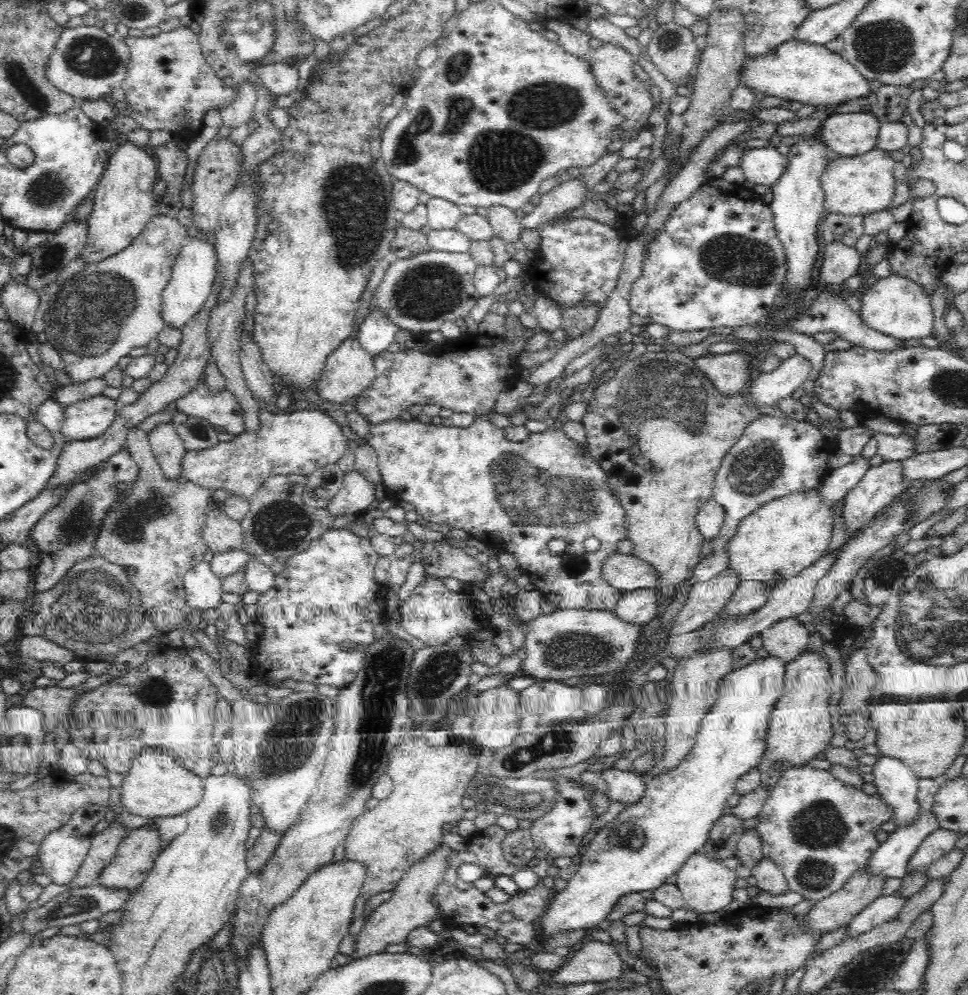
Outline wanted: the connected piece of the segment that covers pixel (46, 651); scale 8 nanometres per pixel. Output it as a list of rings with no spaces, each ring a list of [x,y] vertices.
[[[23,637],[20,640],[19,655],[30,662],[60,662],[60,666],[75,660],[72,652],[39,637]]]

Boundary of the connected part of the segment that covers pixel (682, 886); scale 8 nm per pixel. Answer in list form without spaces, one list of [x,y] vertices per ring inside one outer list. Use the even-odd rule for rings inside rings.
[[[700,850],[686,859],[686,862],[675,872],[675,877],[676,889],[683,895],[685,906],[696,914],[702,914],[728,907],[733,899],[734,881],[738,876],[734,869],[728,869],[721,861],[709,857]]]

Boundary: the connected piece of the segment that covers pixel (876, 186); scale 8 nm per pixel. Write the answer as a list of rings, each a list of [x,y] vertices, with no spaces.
[[[877,147],[861,156],[839,157],[838,160],[830,161],[821,177],[824,212],[828,215],[863,218],[865,215],[891,208],[896,186],[894,164],[891,154]]]

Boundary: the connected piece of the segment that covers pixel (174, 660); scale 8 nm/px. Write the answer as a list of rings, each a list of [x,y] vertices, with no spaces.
[[[163,647],[137,668],[118,673],[111,682],[78,696],[72,704],[69,738],[82,757],[95,759],[108,772],[125,776],[131,764],[146,747],[159,747],[180,759],[184,768],[202,779],[212,776],[212,768],[220,762],[218,745],[212,739],[214,711],[219,698],[217,687],[182,650]]]

